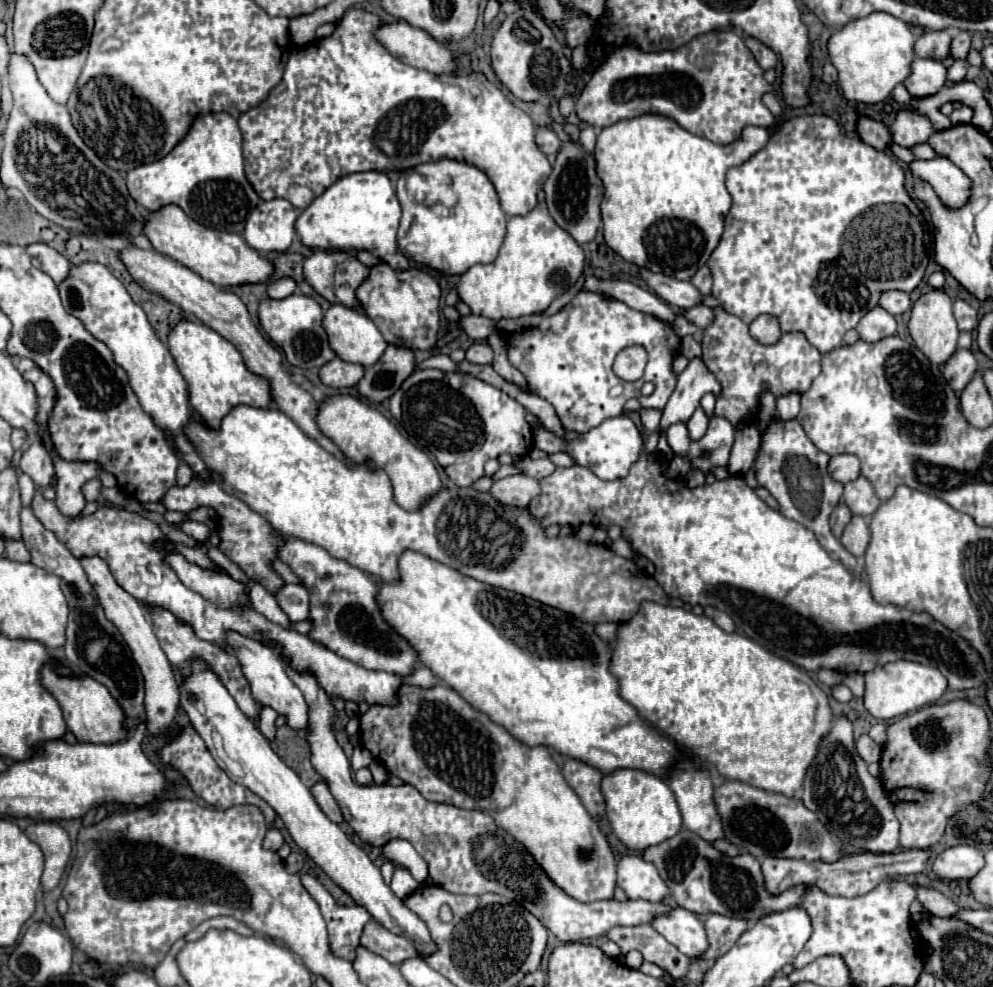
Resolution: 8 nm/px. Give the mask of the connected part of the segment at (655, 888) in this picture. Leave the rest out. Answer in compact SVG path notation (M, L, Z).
M624 854L618 860L618 886L630 900L660 902L670 896L670 890L660 878L656 866L636 854Z

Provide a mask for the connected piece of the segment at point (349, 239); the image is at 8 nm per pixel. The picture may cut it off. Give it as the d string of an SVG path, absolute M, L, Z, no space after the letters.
M384 172L348 174L318 196L296 220L296 232L310 248L368 250L396 270L408 268L408 258L398 250L396 232L402 206L396 198L390 178Z

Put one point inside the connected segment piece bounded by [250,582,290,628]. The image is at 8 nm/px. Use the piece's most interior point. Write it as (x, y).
(259, 598)

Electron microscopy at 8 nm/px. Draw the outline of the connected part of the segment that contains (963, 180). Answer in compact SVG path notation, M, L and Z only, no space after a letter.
M934 158L934 160L914 160L910 164L910 170L914 176L920 176L920 180L928 182L944 206L956 210L960 206L966 206L972 192L970 178L948 158Z

